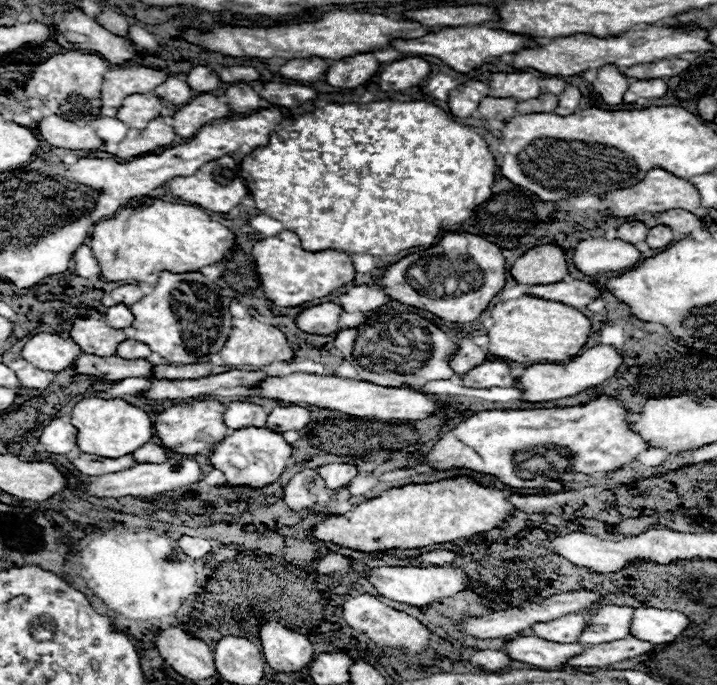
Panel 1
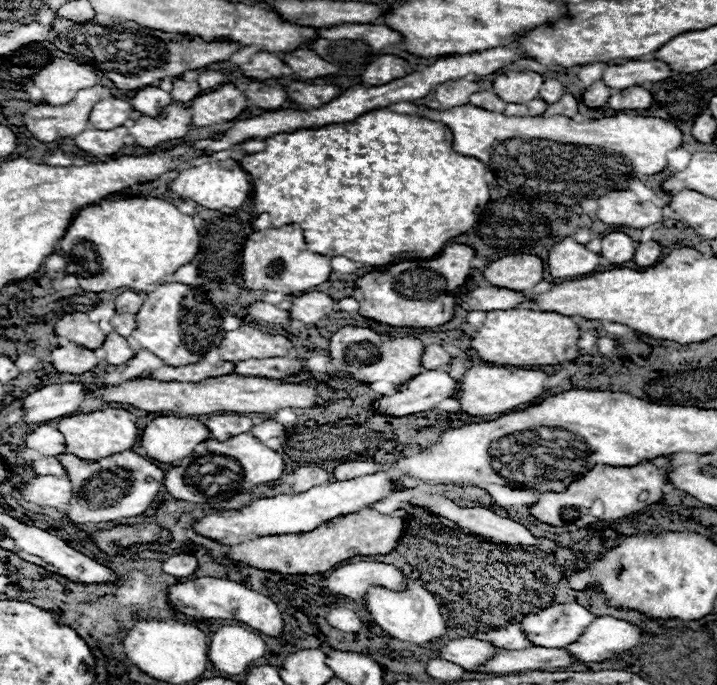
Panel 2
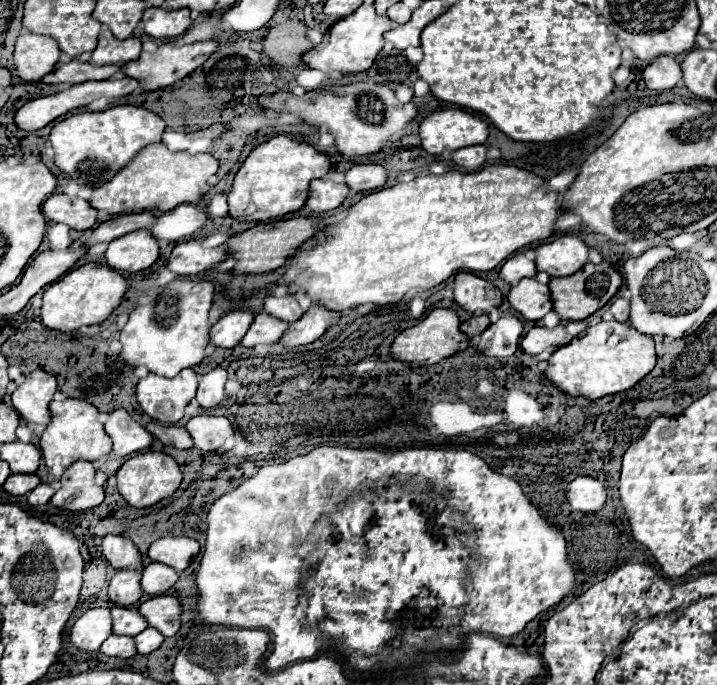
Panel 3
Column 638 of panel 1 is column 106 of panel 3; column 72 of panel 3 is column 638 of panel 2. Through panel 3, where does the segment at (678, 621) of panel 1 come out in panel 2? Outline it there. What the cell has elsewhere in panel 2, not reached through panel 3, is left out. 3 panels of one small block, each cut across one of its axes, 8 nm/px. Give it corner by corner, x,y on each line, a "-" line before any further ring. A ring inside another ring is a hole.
598,616
584,636
568,646
580,662
604,662
624,650
636,648
642,640
642,628
620,618

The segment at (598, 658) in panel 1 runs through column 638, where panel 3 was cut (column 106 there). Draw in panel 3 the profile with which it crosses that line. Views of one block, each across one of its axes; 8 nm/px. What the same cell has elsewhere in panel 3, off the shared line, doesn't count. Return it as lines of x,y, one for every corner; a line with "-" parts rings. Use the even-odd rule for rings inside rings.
112,634
102,646
100,652
106,656
116,656
116,658
132,658
136,654
134,638
132,636
118,636

